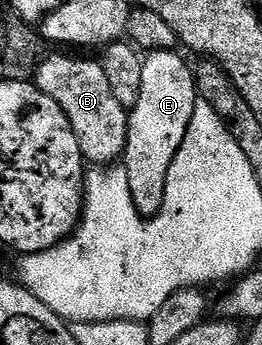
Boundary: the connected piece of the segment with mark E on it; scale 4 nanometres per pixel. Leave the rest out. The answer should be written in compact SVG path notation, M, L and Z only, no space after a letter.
M177 50L155 51L143 58L140 97L128 111L128 141L120 163L128 173L132 205L136 205L143 217L157 215L164 205L164 189L168 189L168 169L172 169L172 161L176 161L180 145L184 145L192 113L200 102L191 64L186 64L178 54Z

